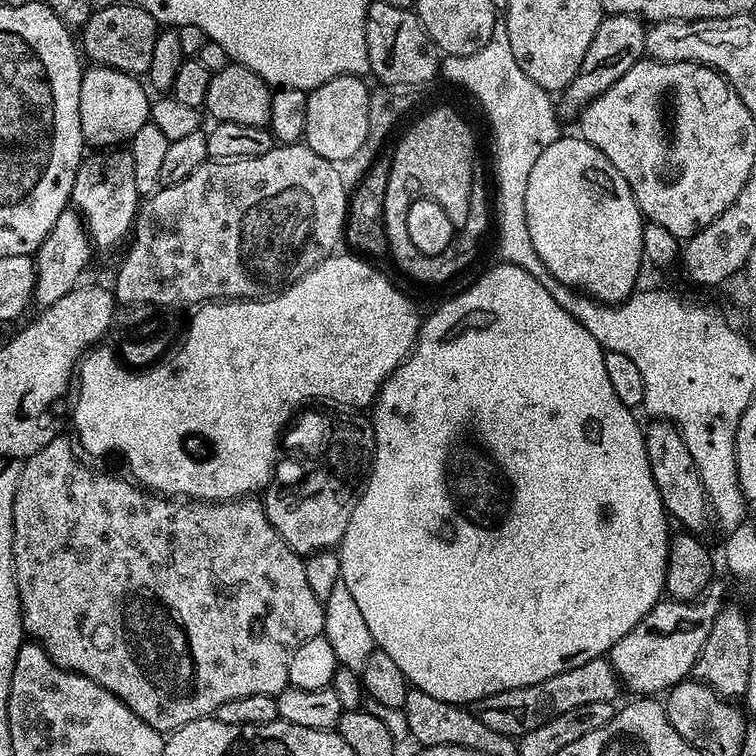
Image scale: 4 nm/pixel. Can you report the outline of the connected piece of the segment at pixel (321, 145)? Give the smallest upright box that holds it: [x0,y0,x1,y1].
[303,76,370,162]

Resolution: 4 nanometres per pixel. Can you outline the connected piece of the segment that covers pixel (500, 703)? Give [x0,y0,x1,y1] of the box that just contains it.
[478,656,622,738]

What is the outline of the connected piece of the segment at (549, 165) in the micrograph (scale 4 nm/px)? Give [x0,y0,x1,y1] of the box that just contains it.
[526,135,645,304]

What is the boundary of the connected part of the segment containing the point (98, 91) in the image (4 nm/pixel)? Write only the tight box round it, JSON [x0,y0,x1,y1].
[80,64,150,146]

